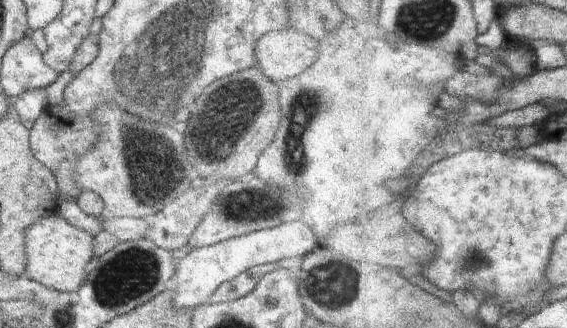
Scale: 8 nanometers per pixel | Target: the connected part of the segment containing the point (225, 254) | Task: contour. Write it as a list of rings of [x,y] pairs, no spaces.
[[[280,224],[270,229],[261,229],[252,233],[221,242],[221,244],[199,247],[188,250],[186,256],[179,259],[176,273],[173,278],[174,307],[197,307],[207,304],[208,298],[227,280],[233,280],[242,272],[250,268],[277,263],[281,258],[291,258],[291,256],[305,256],[315,248],[317,240],[313,232],[301,224]]]

